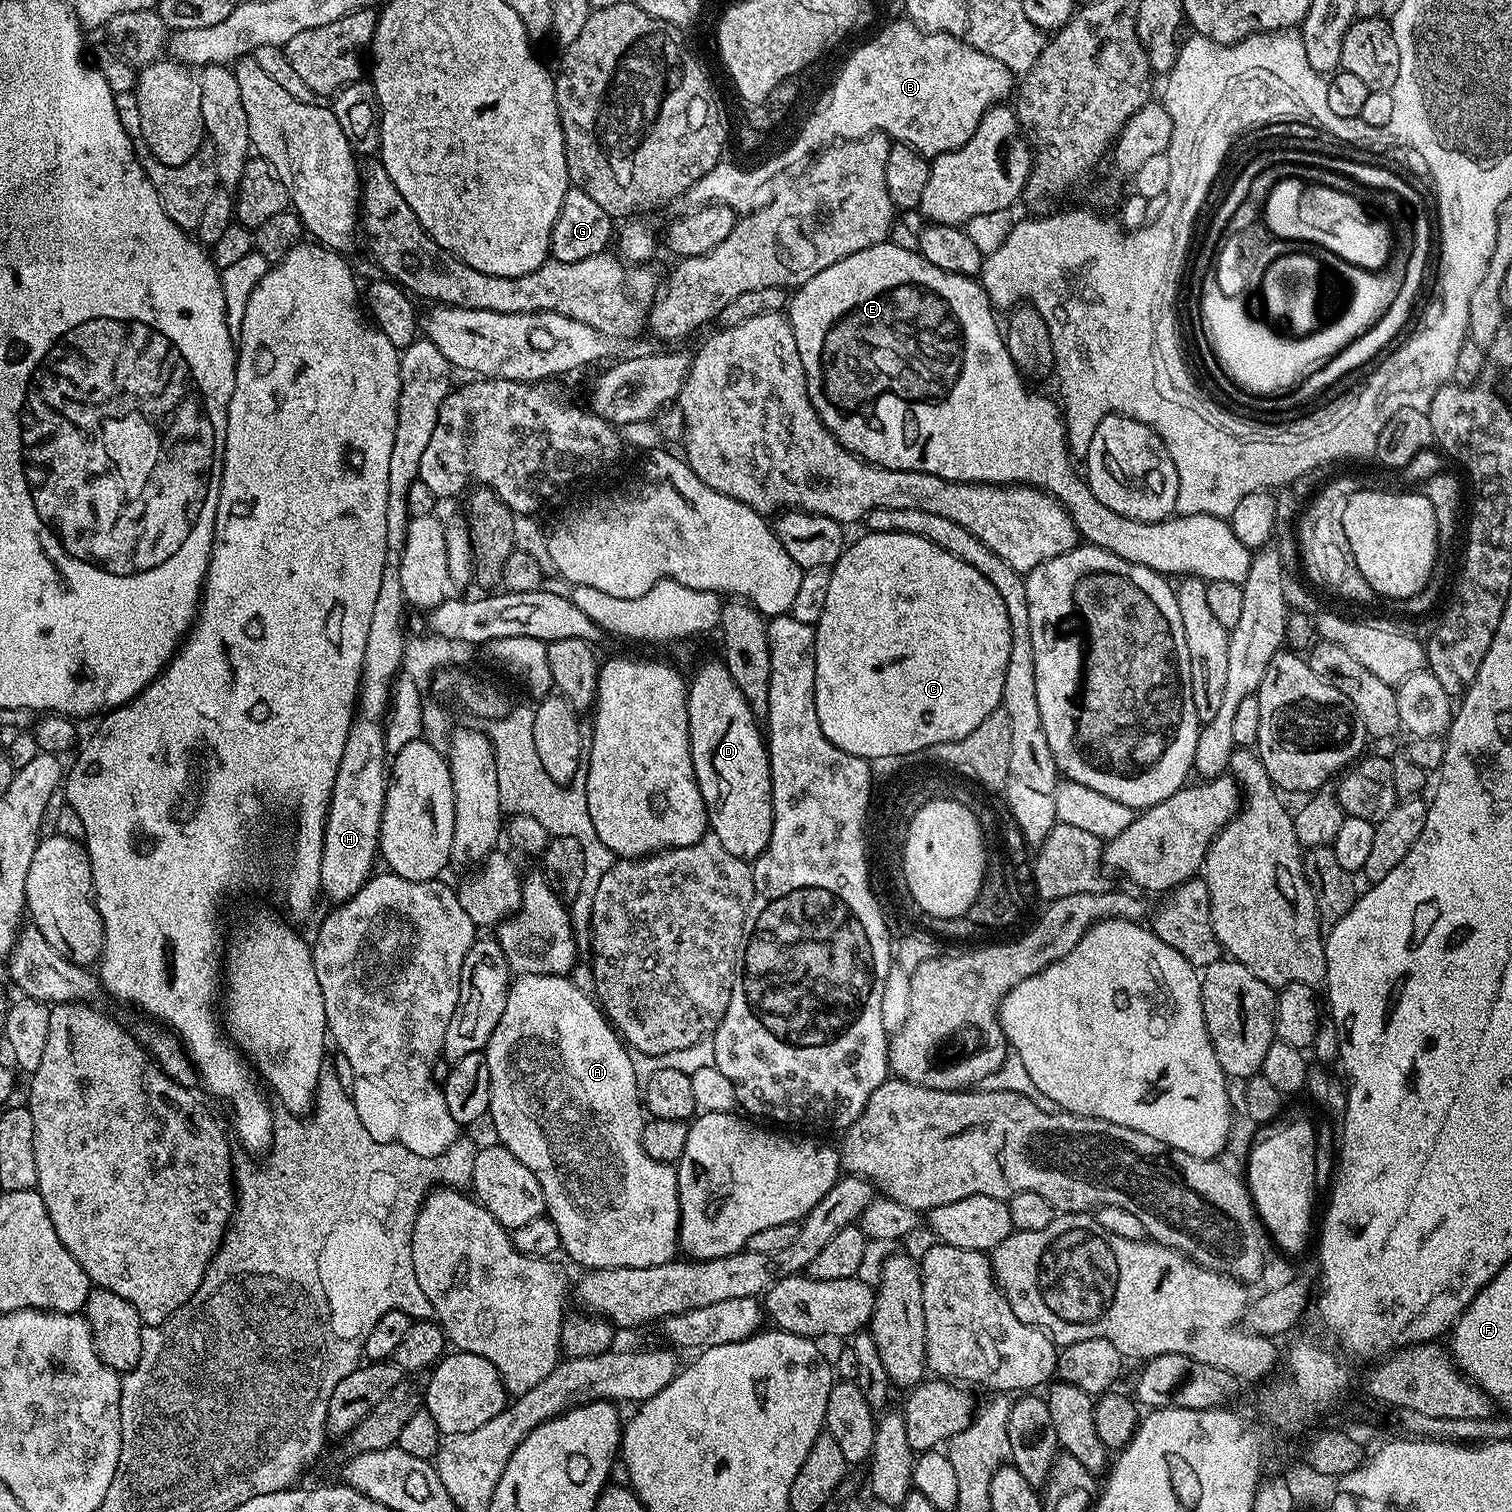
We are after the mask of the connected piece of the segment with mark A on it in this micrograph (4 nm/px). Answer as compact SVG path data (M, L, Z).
M517 975L511 981L508 997L506 998L506 1010L502 1010L502 1018L498 1018L498 1026L494 1026L494 1034L490 1034L490 1042L488 1047L483 1051L486 1062L490 1066L490 1102L488 1103L488 1116L492 1120L492 1128L496 1131L499 1143L506 1150L510 1150L510 1154L514 1154L514 1158L518 1158L518 1162L522 1162L534 1174L534 1178L538 1178L538 1182L542 1186L542 1194L544 1195L544 1206L546 1215L552 1219L554 1226L558 1230L558 1238L560 1239L560 1247L563 1255L568 1255L576 1264L581 1264L581 1269L591 1270L593 1268L645 1268L646 1266L662 1266L663 1264L672 1263L678 1252L678 1233L680 1231L680 1203L676 1197L676 1170L671 1164L663 1164L657 1160L651 1160L646 1154L646 1150L642 1150L642 1130L646 1123L646 1112L642 1107L642 1088L636 1078L636 1072L633 1066L633 1057L630 1055L629 1049L623 1040L620 1039L615 1028L608 1022L608 1017L604 1015L599 1004L591 995L588 996L572 981L567 975L563 976L529 976Z

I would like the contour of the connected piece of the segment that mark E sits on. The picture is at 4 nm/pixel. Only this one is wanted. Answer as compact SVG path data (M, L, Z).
M892 243L875 244L866 250L858 250L858 254L850 254L850 258L814 274L814 278L810 278L805 284L795 289L786 308L788 321L792 323L794 330L794 342L798 342L798 358L802 358L802 370L806 374L810 402L818 418L826 426L826 430L830 430L830 434L843 448L862 457L869 464L877 464L879 468L918 470L926 474L938 474L938 478L946 478L963 484L1028 484L1032 488L1041 488L1054 496L1056 501L1068 511L1070 518L1076 523L1076 531L1091 547L1101 548L1102 551L1114 554L1118 558L1126 558L1126 562L1146 566L1150 570L1167 574L1169 577L1199 576L1205 582L1221 580L1243 585L1246 574L1250 574L1254 552L1242 542L1238 542L1238 534L1234 534L1231 523L1225 517L1210 514L1190 514L1189 516L1173 514L1167 520L1138 522L1122 514L1114 514L1110 506L1102 506L1102 502L1094 498L1087 479L1081 473L1079 476L1072 469L1074 460L1070 455L1061 405L1055 399L1052 401L1050 397L1043 396L1040 392L1031 392L1024 385L1025 377L1017 370L1016 364L1010 358L1008 348L1004 345L1004 332L1001 325L1000 328L996 325L997 313L980 280L938 270L938 266L926 262L926 258L920 255L919 251L912 249L911 252L900 244Z

